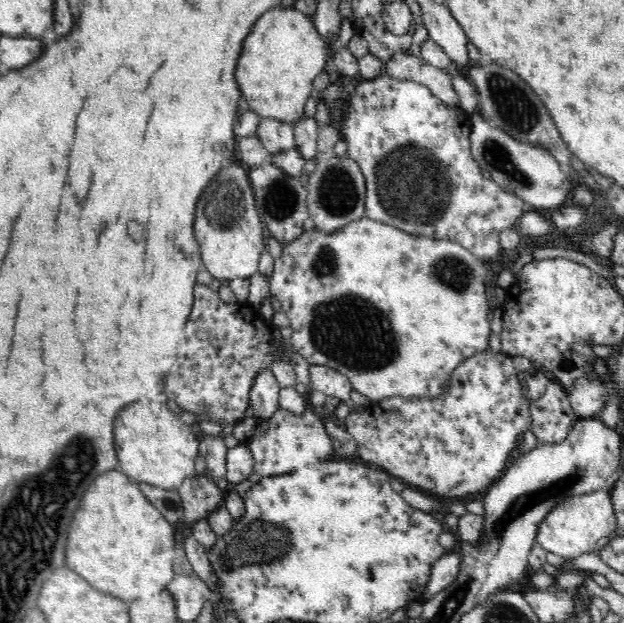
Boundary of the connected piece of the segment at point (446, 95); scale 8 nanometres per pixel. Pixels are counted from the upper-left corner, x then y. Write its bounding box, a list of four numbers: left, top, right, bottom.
[383,52,460,104]

